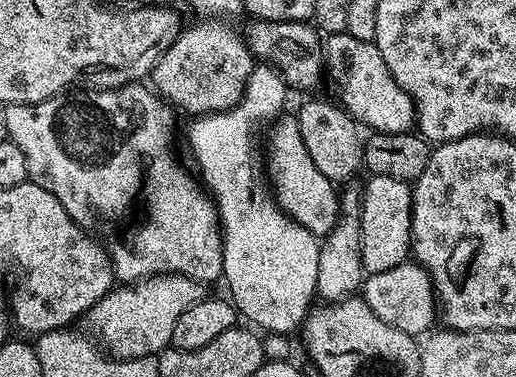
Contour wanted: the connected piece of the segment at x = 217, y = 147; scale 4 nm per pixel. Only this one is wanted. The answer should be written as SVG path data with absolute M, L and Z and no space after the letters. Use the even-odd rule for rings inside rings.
M255 66L246 81L243 97L235 107L189 120L191 123L186 131L186 143L190 146L190 155L194 158L195 165L198 166L200 182L214 200L218 222L222 224L222 279L230 286L229 298L243 320L251 319L246 321L251 324L259 323L254 325L271 335L290 337L293 336L293 331L295 334L306 322L306 316L310 314L316 299L320 239L278 206L278 201L264 178L260 143L254 140L254 134L261 123L269 124L283 114L286 91L288 92L288 84L275 67Z

